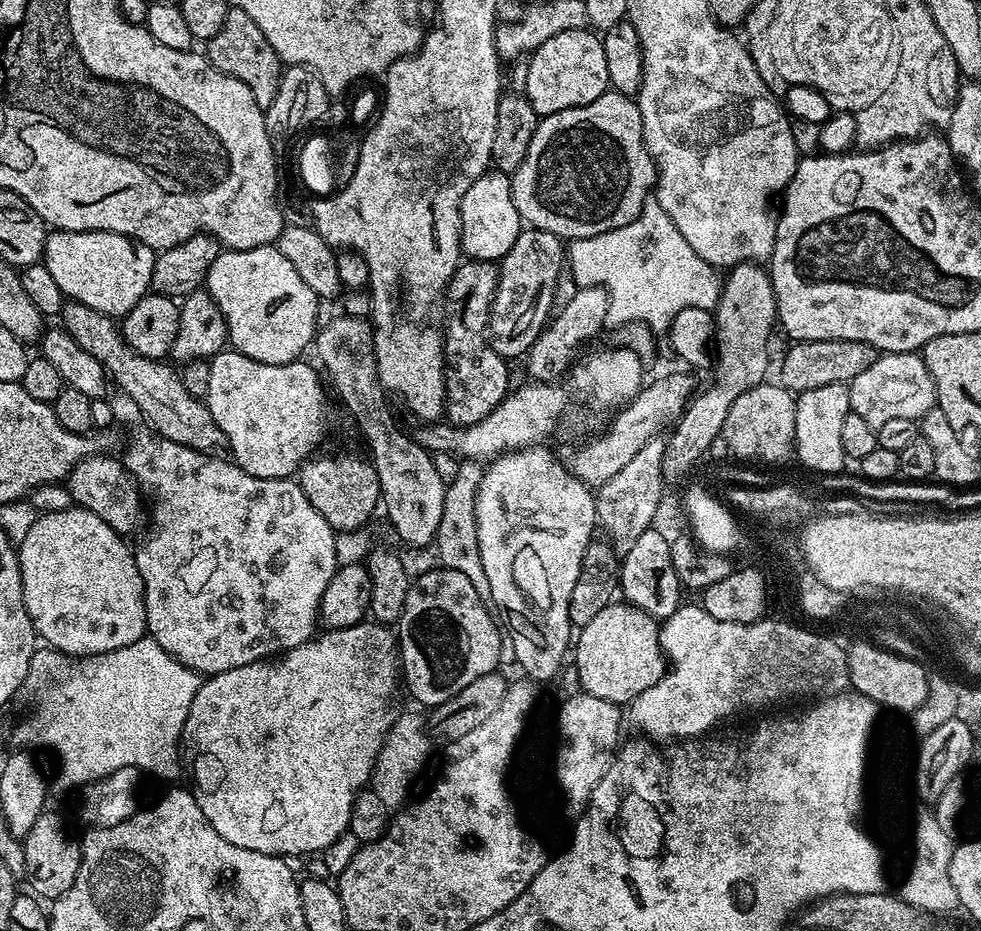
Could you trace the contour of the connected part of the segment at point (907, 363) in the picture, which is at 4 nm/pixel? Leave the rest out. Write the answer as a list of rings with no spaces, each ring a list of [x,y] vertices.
[[[890,352],[877,355],[876,360],[858,378],[848,384],[850,411],[870,426],[879,429],[890,419],[919,421],[931,408],[937,407],[936,387],[923,355],[916,352]]]

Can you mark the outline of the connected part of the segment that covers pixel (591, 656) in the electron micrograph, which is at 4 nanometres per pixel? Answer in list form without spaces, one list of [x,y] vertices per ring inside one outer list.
[[[627,602],[607,604],[590,622],[586,622],[586,626],[579,629],[575,637],[574,652],[575,648],[579,687],[585,692],[594,694],[594,698],[606,698],[606,702],[614,702],[621,706],[631,705],[632,700],[638,698],[638,694],[642,694],[642,690],[648,690],[650,686],[658,683],[666,671],[664,651],[660,649],[660,630],[656,617],[638,610]]]

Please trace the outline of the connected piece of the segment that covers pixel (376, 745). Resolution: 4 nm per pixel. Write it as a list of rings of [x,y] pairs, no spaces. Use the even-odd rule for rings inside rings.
[[[361,622],[345,628],[324,630],[319,636],[308,640],[302,646],[291,648],[288,652],[207,677],[201,683],[198,694],[194,694],[194,702],[190,704],[190,714],[184,723],[182,737],[182,760],[188,763],[188,776],[192,779],[192,797],[198,802],[202,814],[206,814],[210,826],[214,826],[214,830],[218,830],[218,834],[222,834],[226,842],[234,842],[234,846],[242,846],[242,850],[258,850],[258,854],[293,858],[292,856],[320,854],[323,853],[320,852],[323,848],[331,849],[336,839],[348,831],[356,794],[371,781],[376,759],[383,749],[384,740],[392,728],[393,721],[398,716],[398,709],[392,705],[396,700],[396,680],[398,684],[402,676],[397,633],[382,624]]]

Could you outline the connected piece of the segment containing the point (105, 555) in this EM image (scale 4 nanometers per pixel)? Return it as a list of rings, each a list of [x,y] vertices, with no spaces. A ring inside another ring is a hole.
[[[79,506],[37,515],[34,526],[26,530],[18,542],[22,598],[37,637],[47,647],[66,656],[83,658],[113,652],[145,639],[148,623],[144,583],[142,574],[138,574],[135,551],[124,540],[127,539],[102,522],[98,514]]]

